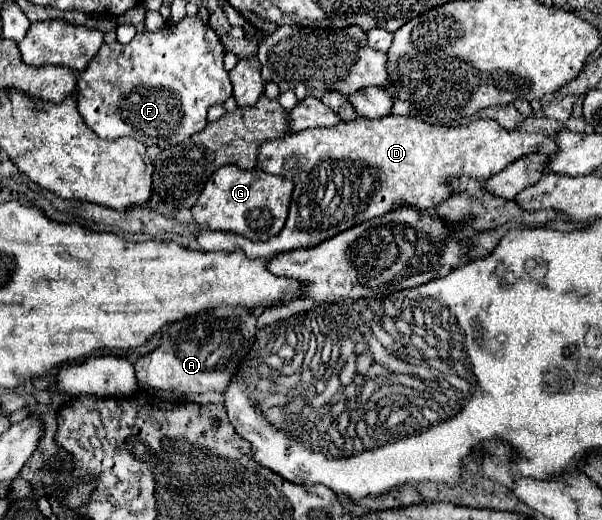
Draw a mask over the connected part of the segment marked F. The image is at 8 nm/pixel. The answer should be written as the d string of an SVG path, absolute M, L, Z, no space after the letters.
M186 16L182 22L178 24L166 24L162 26L160 30L156 32L138 32L132 42L128 44L120 44L120 42L112 42L112 44L104 44L98 54L92 58L92 62L88 64L88 68L84 72L80 72L80 80L78 80L78 110L86 122L86 126L90 130L94 130L100 138L106 138L106 140L116 140L120 136L132 136L136 140L140 140L142 144L146 146L158 146L158 148L170 148L170 146L176 146L180 144L184 138L204 130L206 126L206 114L208 114L208 108L214 106L214 104L224 104L230 96L232 96L232 84L230 84L230 78L228 78L228 72L224 70L224 46L218 38L218 34L212 30L212 26L202 20L200 16Z

